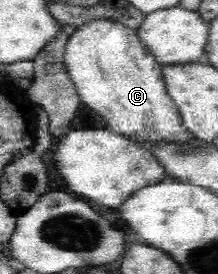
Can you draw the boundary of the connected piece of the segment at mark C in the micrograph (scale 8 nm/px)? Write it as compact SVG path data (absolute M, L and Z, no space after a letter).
M96 18L96 20L89 20L76 27L74 32L68 36L63 50L63 63L69 74L70 80L75 84L75 89L79 94L80 100L87 104L92 110L104 117L104 122L108 125L108 129L112 132L128 137L142 137L142 139L156 139L156 141L187 141L193 139L191 134L181 125L180 115L178 114L176 105L168 96L163 76L161 75L161 64L157 63L156 57L150 53L143 43L138 39L137 29L132 29L111 18Z

